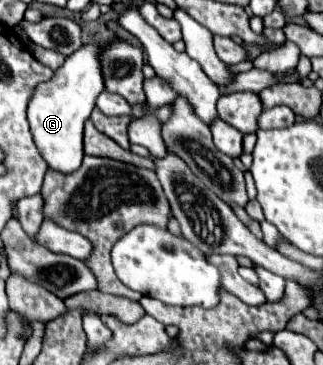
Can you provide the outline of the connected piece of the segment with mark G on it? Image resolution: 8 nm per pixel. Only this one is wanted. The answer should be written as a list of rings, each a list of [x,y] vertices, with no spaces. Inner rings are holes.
[[[93,41],[77,49],[73,55],[69,55],[61,65],[61,69],[57,69],[49,81],[37,85],[33,99],[29,101],[27,119],[31,125],[33,141],[41,157],[47,161],[47,167],[59,173],[73,173],[81,167],[81,161],[85,155],[83,125],[93,111],[97,95],[105,89],[101,67],[97,61],[97,53],[105,47],[105,43],[107,41]]]

